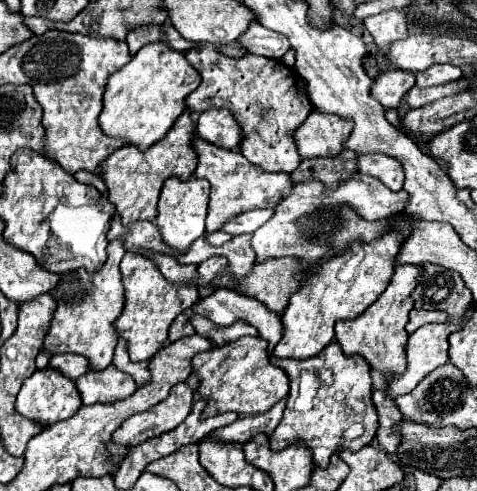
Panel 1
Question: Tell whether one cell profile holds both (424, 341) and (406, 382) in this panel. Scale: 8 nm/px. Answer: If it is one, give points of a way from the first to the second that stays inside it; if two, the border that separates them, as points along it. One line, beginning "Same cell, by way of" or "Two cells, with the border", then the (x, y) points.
Same cell, by way of (418, 362)

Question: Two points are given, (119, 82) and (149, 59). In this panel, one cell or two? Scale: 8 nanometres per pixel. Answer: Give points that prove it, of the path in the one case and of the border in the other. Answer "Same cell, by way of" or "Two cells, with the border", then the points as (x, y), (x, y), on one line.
Same cell, by way of (133, 67)

